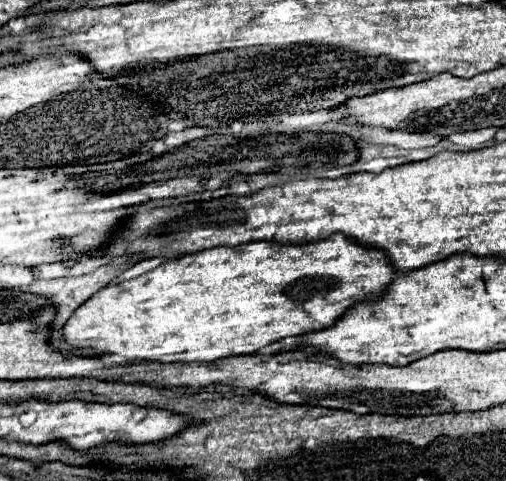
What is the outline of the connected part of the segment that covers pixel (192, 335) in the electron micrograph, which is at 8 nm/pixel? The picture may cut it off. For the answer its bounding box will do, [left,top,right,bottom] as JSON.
[61,234,395,362]

